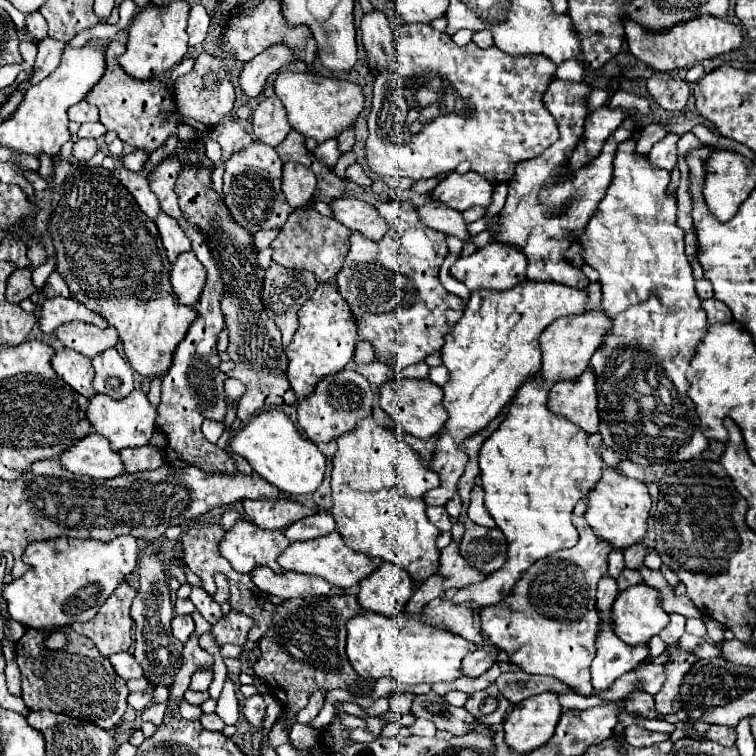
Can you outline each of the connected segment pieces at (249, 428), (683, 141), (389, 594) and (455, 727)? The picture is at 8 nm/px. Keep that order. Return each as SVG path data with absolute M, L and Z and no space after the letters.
M267 410L255 416L243 430L233 436L231 448L243 456L259 476L289 496L311 496L323 482L327 466L325 454L279 410Z
M692 132L682 135L677 143L678 154L687 153L689 150L708 145L702 143Z
M383 562L371 576L359 582L357 600L365 610L383 616L401 614L413 594L413 578L397 564Z
M435 692L415 696L411 714L415 714L417 718L431 720L437 726L437 730L445 730L453 736L465 736L471 732L493 736L493 730L477 722L477 718L473 718L465 708L455 708L447 704L443 696L437 696Z

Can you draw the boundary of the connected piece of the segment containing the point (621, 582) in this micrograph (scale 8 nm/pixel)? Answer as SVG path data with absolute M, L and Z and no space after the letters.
M625 568L625 570L619 574L619 578L617 578L617 586L625 586L625 588L635 586L635 584L639 584L639 582L643 582L641 576L639 576L639 572L637 572L637 570L627 570L627 568Z

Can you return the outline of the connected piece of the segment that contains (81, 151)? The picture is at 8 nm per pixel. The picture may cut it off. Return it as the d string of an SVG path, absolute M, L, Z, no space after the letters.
M83 138L83 140L77 140L75 146L73 146L73 156L81 162L89 160L93 154L97 152L97 140L93 138Z

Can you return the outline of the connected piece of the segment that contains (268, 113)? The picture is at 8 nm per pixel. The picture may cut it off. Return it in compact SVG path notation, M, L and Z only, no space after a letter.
M277 96L261 100L253 110L253 136L267 146L279 146L291 132L287 112Z

